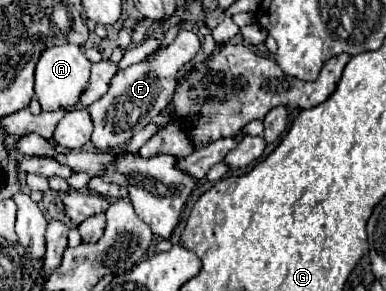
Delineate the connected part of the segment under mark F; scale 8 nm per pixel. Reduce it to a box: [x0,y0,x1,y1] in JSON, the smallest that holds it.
[89,31,201,153]

